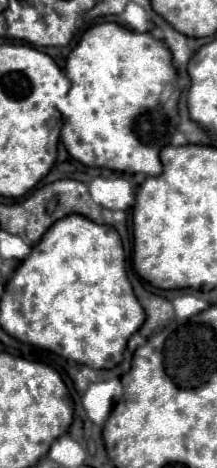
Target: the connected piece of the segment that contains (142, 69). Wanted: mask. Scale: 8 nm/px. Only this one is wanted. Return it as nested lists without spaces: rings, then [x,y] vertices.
[[[105,21],[81,35],[61,71],[69,79],[71,88],[69,85],[69,91],[61,91],[59,97],[53,97],[53,105],[61,112],[61,120],[69,117],[61,129],[61,141],[69,155],[87,167],[103,167],[131,175],[159,175],[159,151],[169,145],[171,135],[177,129],[177,101],[181,95],[181,89],[177,87],[177,71],[167,45],[151,33],[133,33],[119,23]]]

